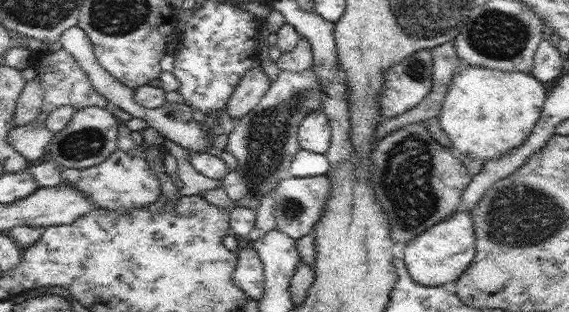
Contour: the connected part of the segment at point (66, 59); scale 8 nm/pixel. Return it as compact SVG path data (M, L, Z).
M64 49L54 53L31 53L29 65L35 69L37 80L41 81L44 88L42 113L50 113L62 105L70 105L75 110L88 106L106 108L110 101L93 88L88 74L79 66L79 63Z

